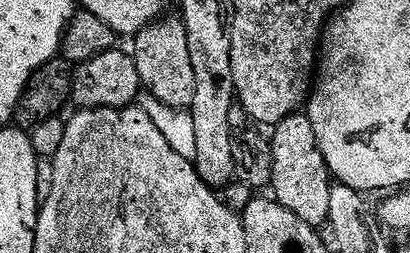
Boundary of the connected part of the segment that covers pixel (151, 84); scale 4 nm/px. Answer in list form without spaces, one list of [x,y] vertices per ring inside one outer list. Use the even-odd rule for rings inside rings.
[[[161,16],[153,25],[147,25],[134,38],[134,56],[141,86],[166,107],[188,111],[194,103],[194,68],[190,61],[187,29],[179,16]]]

